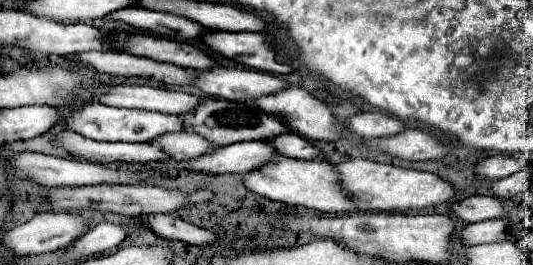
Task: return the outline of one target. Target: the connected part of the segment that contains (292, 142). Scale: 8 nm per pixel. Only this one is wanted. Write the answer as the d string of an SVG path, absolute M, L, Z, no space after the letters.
M289 132L289 134L283 134L283 136L275 136L269 140L279 154L283 156L289 156L289 158L299 158L299 160L321 160L323 158L323 152L313 146L309 140Z

